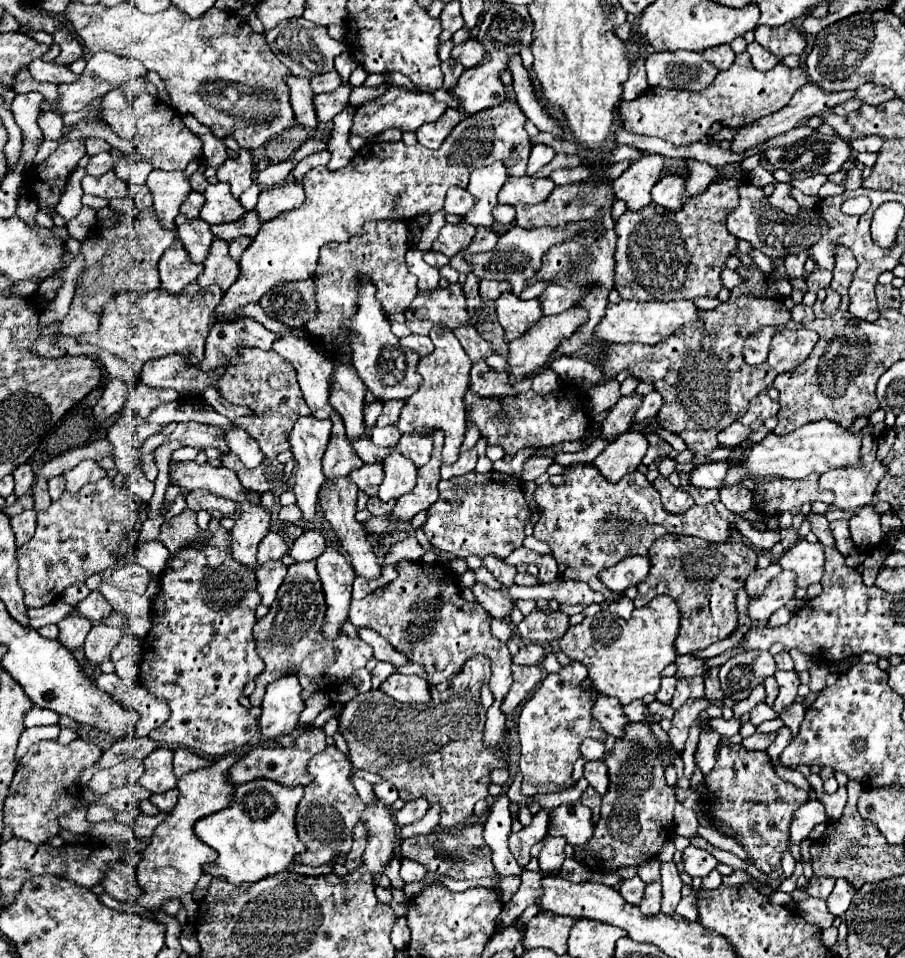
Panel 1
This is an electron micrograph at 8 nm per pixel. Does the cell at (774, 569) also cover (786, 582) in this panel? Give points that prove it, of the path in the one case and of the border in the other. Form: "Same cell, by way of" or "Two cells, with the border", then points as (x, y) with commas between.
Two cells, with the border (749, 599), (757, 598), (768, 587), (768, 584), (770, 584), (770, 582), (774, 578), (777, 578), (782, 573), (783, 569)

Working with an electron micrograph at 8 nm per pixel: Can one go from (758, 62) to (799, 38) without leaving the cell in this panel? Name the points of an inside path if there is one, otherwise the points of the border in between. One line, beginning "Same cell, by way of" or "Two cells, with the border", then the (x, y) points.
Two cells, with the border (756, 40), (762, 48), (765, 48), (774, 56), (779, 56), (781, 59)

